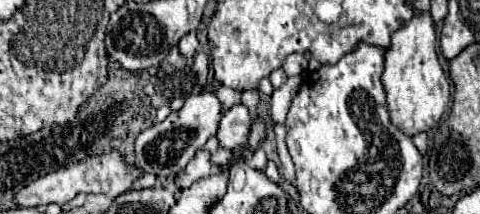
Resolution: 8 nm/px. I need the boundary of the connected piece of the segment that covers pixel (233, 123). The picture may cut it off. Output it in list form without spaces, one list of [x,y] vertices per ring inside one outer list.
[[[234,105],[232,109],[228,109],[222,115],[218,133],[216,133],[220,147],[222,149],[238,149],[248,137],[250,121],[252,121],[252,115],[244,105]]]

